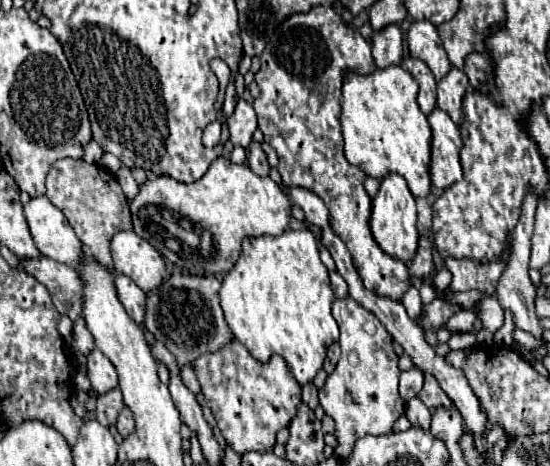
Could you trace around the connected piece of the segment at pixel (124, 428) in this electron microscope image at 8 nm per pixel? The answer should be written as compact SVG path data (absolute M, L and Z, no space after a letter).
M126 406L122 408L122 412L120 412L118 420L116 420L116 430L118 430L118 434L122 438L126 438L126 436L130 436L134 432L134 418L132 418L132 414L130 414L130 410Z

